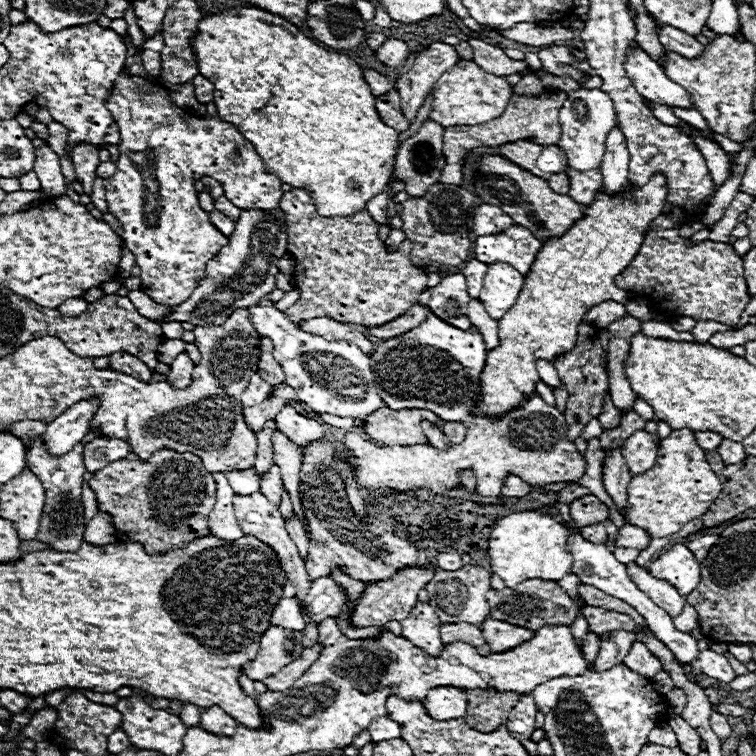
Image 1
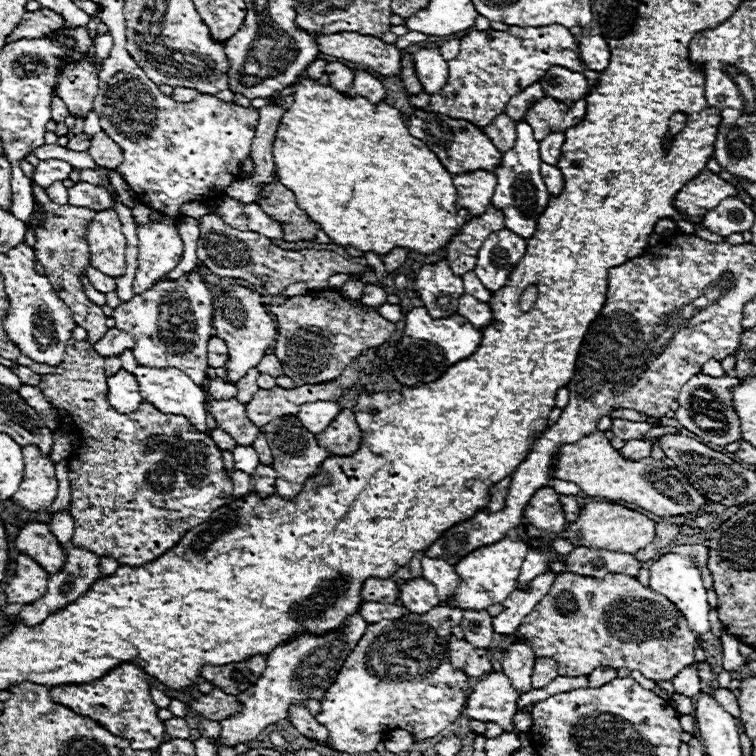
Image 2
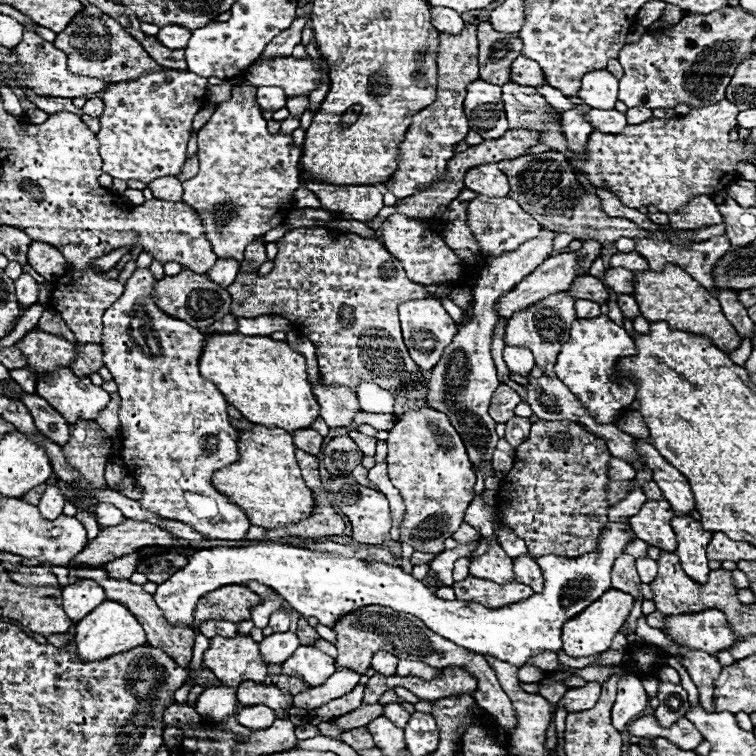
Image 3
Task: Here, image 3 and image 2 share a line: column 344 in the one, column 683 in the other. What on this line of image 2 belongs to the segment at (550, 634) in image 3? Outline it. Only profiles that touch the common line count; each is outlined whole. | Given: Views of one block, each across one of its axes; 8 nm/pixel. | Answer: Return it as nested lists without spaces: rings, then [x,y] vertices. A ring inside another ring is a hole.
[[[664,554],[660,560],[656,560],[650,566],[650,588],[662,596],[666,596],[672,604],[676,604],[676,608],[682,612],[682,616],[688,620],[688,626],[692,628],[692,632],[704,636],[706,632],[710,632],[710,624],[708,624],[708,602],[706,602],[706,590],[702,586],[702,578],[700,572],[694,564],[694,560],[684,558],[680,554]]]

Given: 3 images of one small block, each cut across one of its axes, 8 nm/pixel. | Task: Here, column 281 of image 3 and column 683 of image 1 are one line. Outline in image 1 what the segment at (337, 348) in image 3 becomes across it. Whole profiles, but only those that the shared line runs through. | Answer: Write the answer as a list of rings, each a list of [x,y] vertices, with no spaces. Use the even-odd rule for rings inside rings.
[[[676,230],[646,232],[638,256],[614,282],[628,290],[634,300],[646,300],[648,304],[652,290],[652,310],[668,312],[670,318],[690,316],[694,320],[716,320],[734,326],[750,302],[742,258],[730,244],[706,240],[690,246],[690,240],[678,236]]]

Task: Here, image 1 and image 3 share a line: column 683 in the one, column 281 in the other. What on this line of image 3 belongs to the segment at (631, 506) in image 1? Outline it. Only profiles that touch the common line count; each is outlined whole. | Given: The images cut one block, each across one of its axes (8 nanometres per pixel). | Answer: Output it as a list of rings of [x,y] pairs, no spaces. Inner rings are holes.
[[[266,426],[240,430],[238,450],[240,458],[234,464],[218,470],[212,478],[218,492],[244,508],[254,526],[262,526],[266,530],[276,530],[280,526],[310,518],[314,510],[314,496],[302,480],[298,462],[294,458],[296,448],[290,432]]]

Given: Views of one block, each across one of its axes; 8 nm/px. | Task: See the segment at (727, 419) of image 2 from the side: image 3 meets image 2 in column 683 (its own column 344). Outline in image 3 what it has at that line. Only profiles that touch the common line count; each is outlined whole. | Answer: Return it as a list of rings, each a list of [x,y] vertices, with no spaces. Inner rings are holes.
[[[320,382],[318,386],[314,386],[314,396],[320,404],[320,416],[330,428],[350,424],[356,412],[360,412],[356,394],[346,386],[326,386]]]

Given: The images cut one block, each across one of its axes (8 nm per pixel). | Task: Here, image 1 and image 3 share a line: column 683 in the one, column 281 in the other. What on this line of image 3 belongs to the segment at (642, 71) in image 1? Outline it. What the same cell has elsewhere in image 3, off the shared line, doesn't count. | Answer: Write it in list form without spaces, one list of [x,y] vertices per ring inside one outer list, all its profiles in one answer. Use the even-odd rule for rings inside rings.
[[[260,86],[256,92],[256,100],[260,110],[280,110],[286,106],[286,94],[278,86]]]

